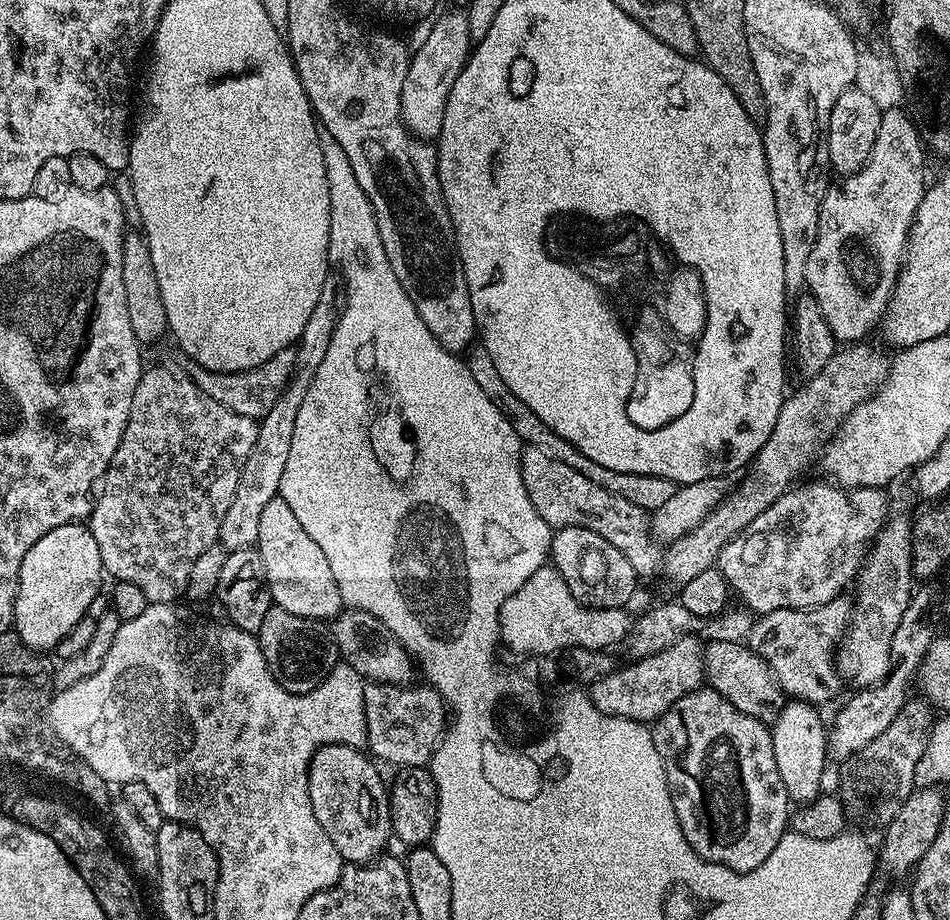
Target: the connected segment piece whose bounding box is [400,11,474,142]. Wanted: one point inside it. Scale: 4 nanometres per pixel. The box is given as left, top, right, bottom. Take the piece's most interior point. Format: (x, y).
(432, 71)

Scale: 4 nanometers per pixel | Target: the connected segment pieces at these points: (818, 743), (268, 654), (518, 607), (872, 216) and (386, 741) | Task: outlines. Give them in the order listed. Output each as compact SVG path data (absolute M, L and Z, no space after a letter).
M795 698L789 699L781 708L775 724L771 725L770 731L774 742L774 762L778 762L778 774L782 774L782 782L788 791L789 801L807 802L815 800L821 795L820 779L824 776L824 760L829 759L828 755L828 734L826 720L820 717L819 707L807 704L804 700Z
M272 607L262 621L258 639L270 674L287 692L299 694L314 690L338 663L338 653L329 629L323 623L290 614L290 610Z
M545 566L534 570L530 578L500 607L500 639L509 644L516 652L529 652L532 656L544 656L559 653L561 648L611 649L611 644L623 645L630 631L630 616L627 611L614 608L589 608L574 598L570 586L560 577L560 571L554 566Z
M897 106L895 108L885 108L880 113L880 125L878 126L878 138L874 138L874 150L870 154L870 158L865 164L862 166L862 170L858 170L853 176L843 177L842 183L844 185L841 188L836 188L836 186L829 187L828 191L824 193L821 201L820 201L820 217L818 218L818 234L816 235L816 241L814 242L814 250L810 250L810 262L806 262L806 278L804 279L807 291L811 296L818 302L818 306L822 310L822 314L826 318L826 322L830 326L830 330L835 334L837 341L840 342L860 342L865 339L864 335L867 334L868 331L871 330L872 327L877 327L877 324L883 319L884 311L888 308L888 302L892 297L892 290L896 285L896 275L900 273L900 266L904 259L904 250L908 247L908 232L912 228L912 219L916 216L916 211L918 210L918 206L922 202L922 198L924 197L924 193L926 191L926 183L924 184L924 156L926 157L926 149L920 138L920 130L917 124L917 121L913 119L911 115L908 116L903 112L904 108Z
M395 682L365 683L364 713L368 730L366 744L369 749L372 747L371 755L377 761L389 760L404 768L422 768L436 753L436 746L446 731L446 705L443 696L435 688L423 687L399 688Z

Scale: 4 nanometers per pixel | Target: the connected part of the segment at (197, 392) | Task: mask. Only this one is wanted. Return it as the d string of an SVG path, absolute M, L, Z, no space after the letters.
M145 367L140 373L140 381L134 390L134 402L130 406L130 418L126 422L122 442L118 442L118 450L104 472L98 495L92 506L90 527L94 534L94 542L98 542L98 554L104 563L103 571L107 575L109 572L113 581L134 582L134 586L139 586L142 594L146 594L149 604L172 604L179 596L183 597L188 591L188 579L194 570L194 562L198 562L202 552L215 545L220 539L222 518L226 518L226 510L230 510L230 502L234 502L234 490L238 490L238 478L242 478L242 466L246 466L246 458L250 458L250 450L254 450L259 429L259 423L253 417L239 416L226 406L222 406L222 402L214 402L214 398L207 396L196 385L191 375L179 376L172 368Z

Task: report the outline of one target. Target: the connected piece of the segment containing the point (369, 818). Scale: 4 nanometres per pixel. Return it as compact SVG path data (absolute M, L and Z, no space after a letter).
M323 744L312 756L308 767L310 806L314 806L314 818L318 818L322 830L330 834L330 842L334 842L340 859L349 864L367 864L377 859L387 849L384 847L388 839L391 841L394 836L386 780L384 784L375 768L377 765L364 754L349 744Z

